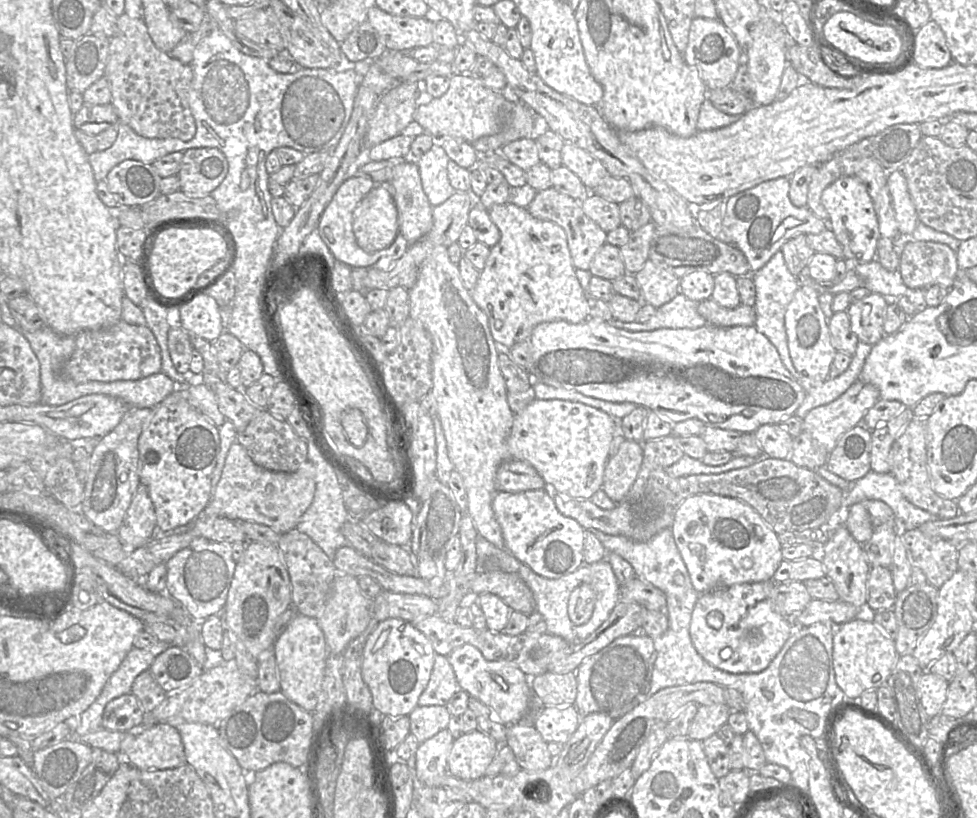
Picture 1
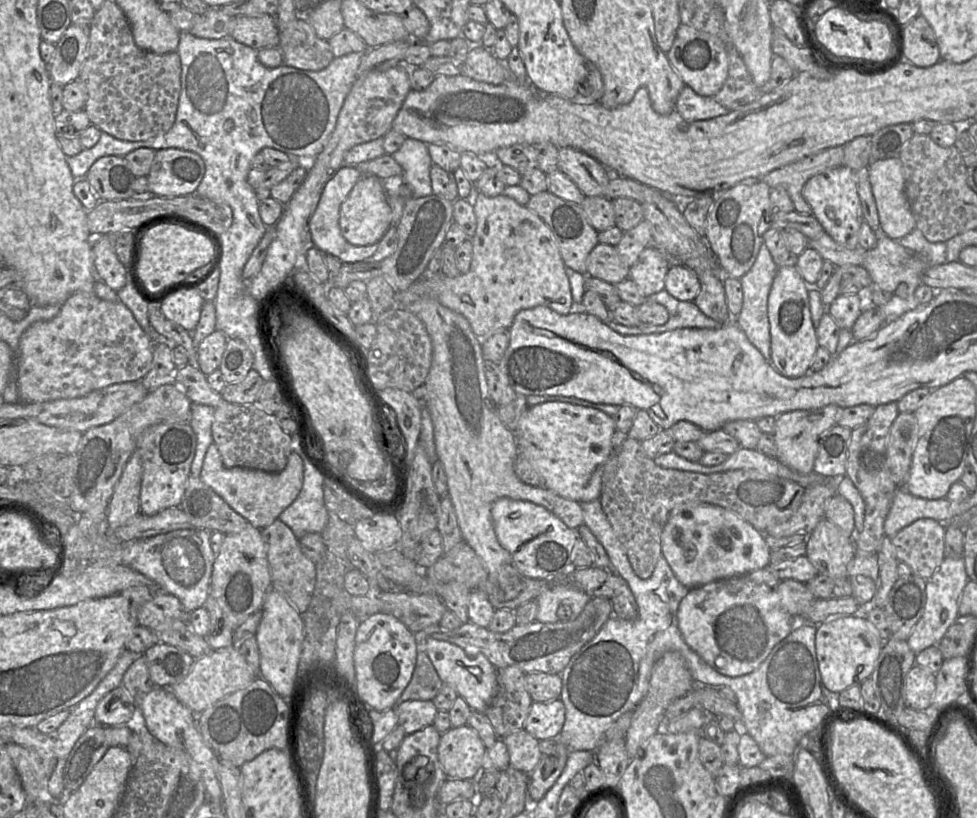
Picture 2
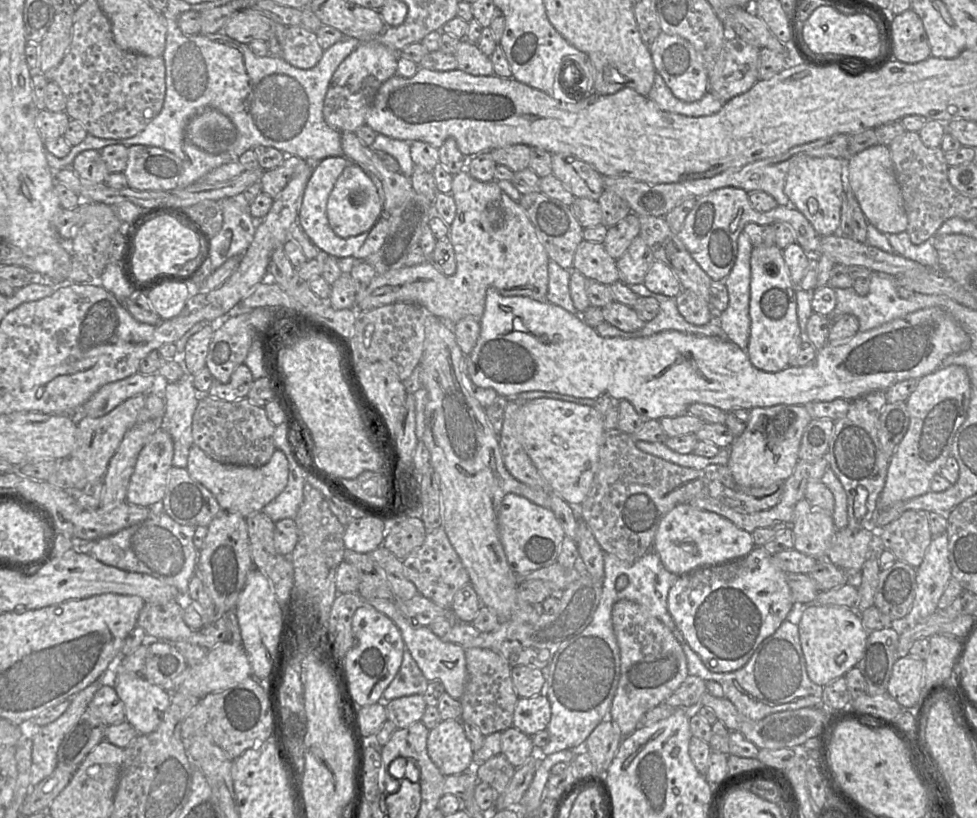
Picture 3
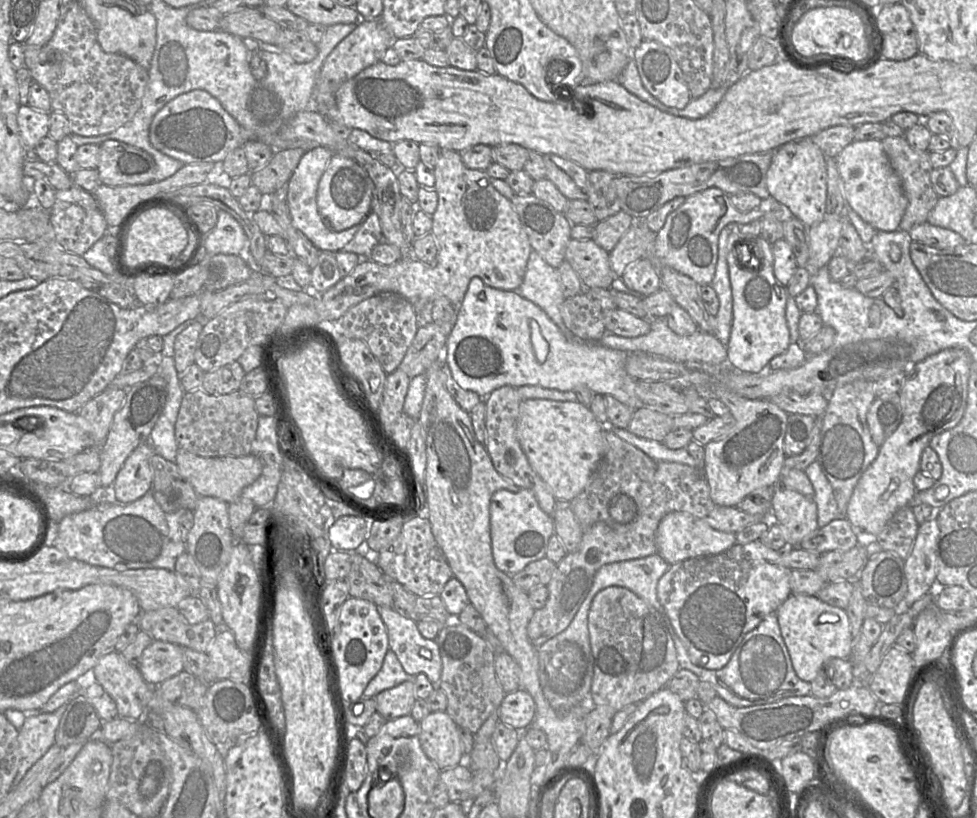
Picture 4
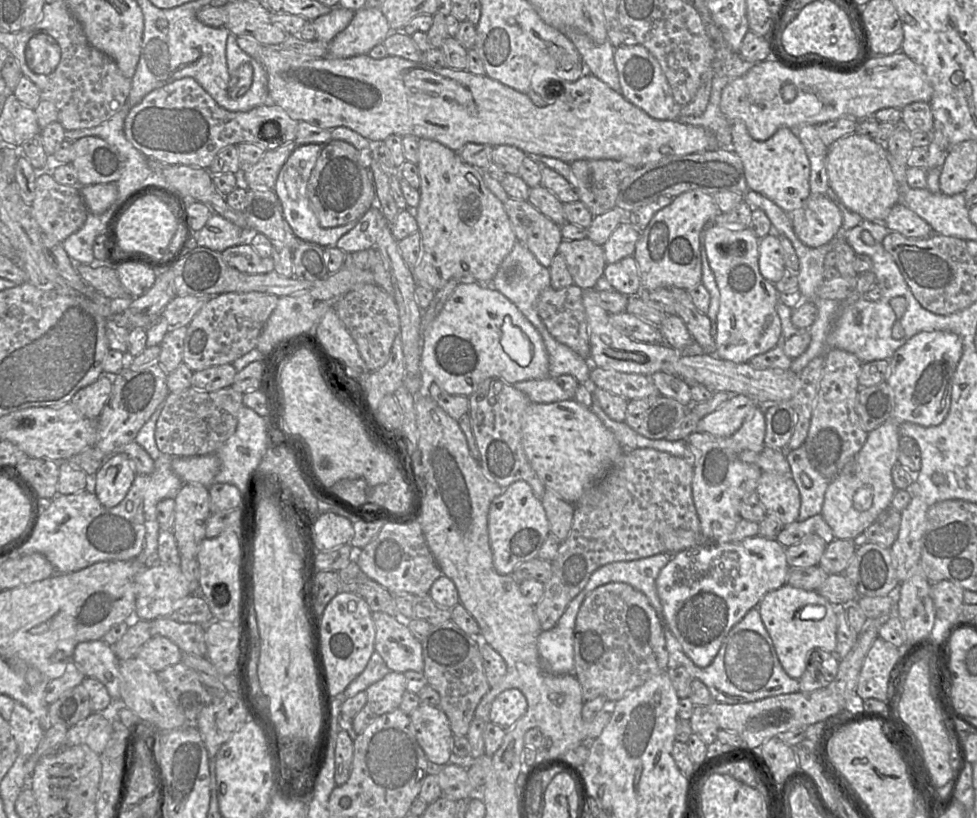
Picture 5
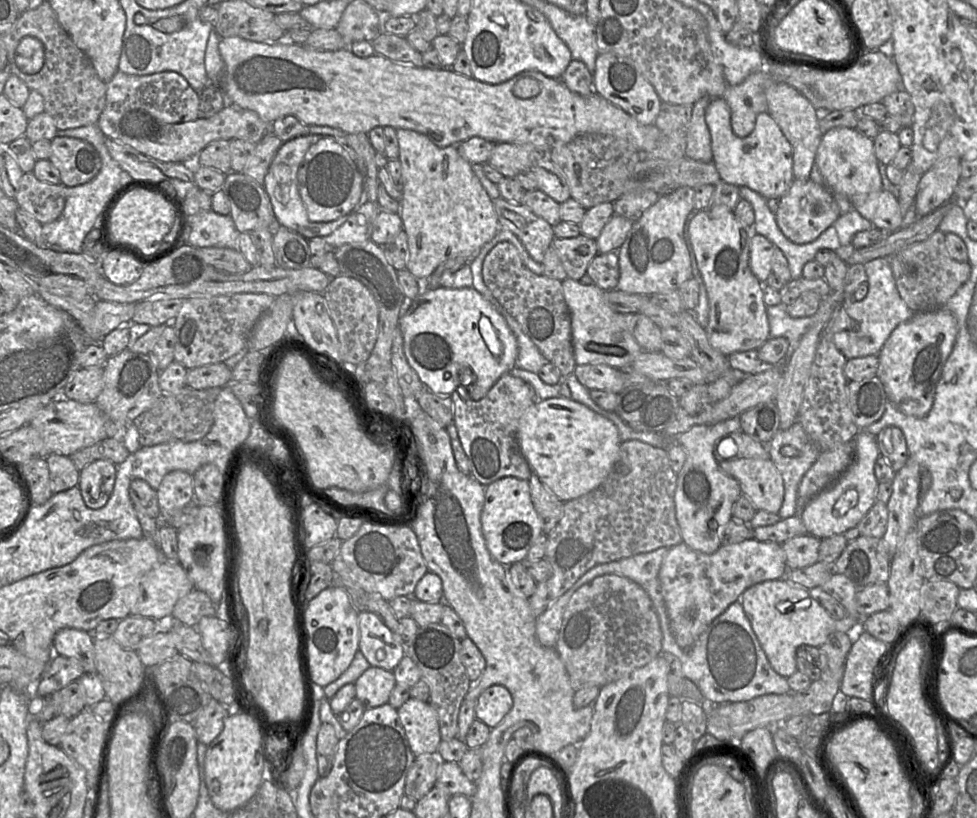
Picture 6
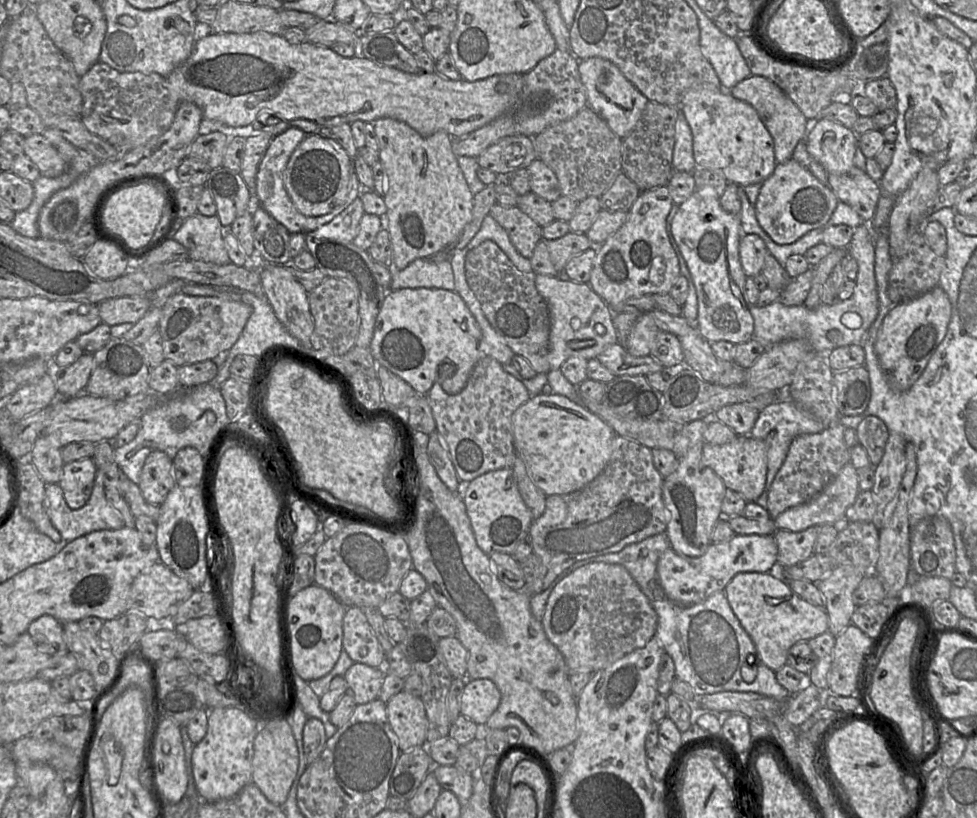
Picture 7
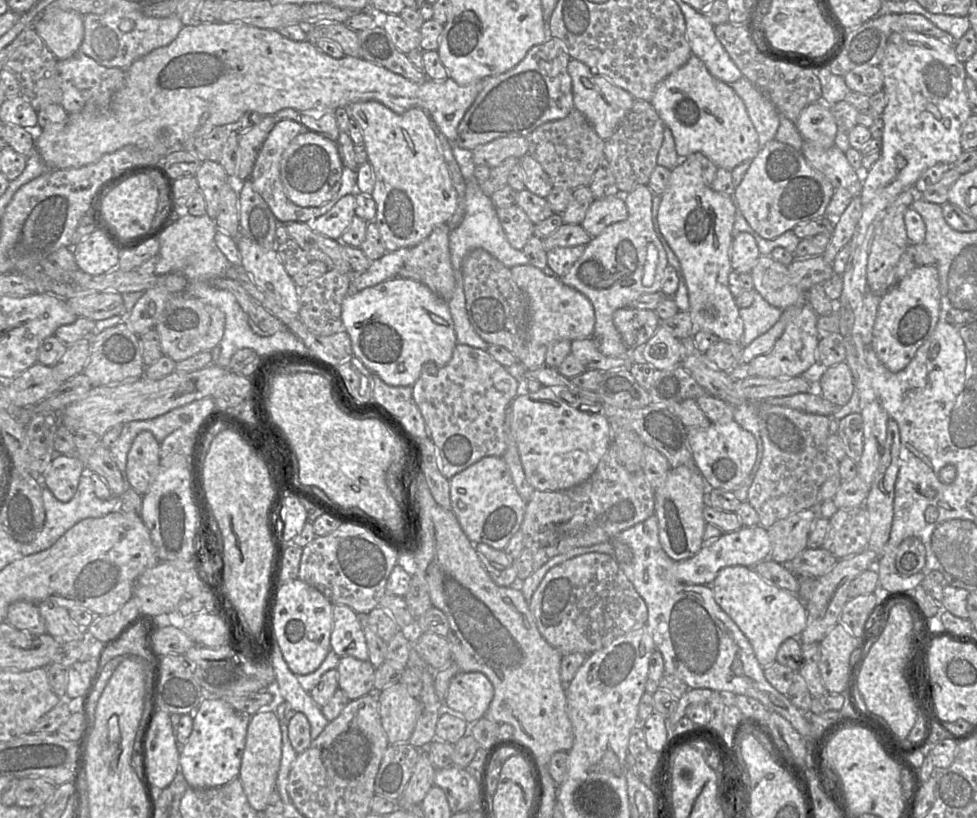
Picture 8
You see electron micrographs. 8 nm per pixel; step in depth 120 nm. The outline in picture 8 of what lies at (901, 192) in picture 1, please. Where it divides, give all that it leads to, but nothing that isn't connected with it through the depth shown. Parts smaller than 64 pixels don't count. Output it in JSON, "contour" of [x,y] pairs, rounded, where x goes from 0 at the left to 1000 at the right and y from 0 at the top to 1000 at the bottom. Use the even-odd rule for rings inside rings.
{"contour":[[[845,126],[827,128],[819,138],[814,153],[824,172],[841,181],[855,177],[859,155]]]}

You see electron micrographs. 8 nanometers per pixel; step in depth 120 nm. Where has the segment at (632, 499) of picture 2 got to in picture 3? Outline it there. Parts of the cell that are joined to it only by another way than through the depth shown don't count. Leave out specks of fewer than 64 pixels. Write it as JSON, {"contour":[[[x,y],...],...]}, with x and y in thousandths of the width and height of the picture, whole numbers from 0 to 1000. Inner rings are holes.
{"contour":[[[632,523],[618,529],[613,551],[612,575],[603,603],[594,616],[594,625],[596,633],[603,642],[610,661],[619,676],[648,688],[669,674],[669,660],[676,637],[685,625],[698,616],[736,628],[767,652],[795,641],[806,641],[809,644],[813,620],[817,612],[824,609],[826,593],[830,589],[840,589],[846,573],[847,565],[844,559],[831,564],[819,562],[810,582],[802,589],[793,589],[785,595],[763,595],[752,589],[744,570],[725,568],[713,575],[689,567],[656,551],[652,548],[647,533]]]}

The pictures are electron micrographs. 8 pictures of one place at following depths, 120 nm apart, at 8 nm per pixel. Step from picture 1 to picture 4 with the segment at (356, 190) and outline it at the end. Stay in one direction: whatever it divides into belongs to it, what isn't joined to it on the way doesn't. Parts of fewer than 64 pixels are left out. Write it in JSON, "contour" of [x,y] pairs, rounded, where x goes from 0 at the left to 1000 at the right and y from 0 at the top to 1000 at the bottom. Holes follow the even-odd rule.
{"contour":[[[325,178],[312,186],[298,218],[294,222],[293,248],[298,270],[327,306],[338,308],[353,307],[369,314],[376,314],[380,306],[392,296],[388,265],[381,258],[367,276],[361,276],[349,284],[334,278],[324,253],[324,232],[327,221],[340,193],[341,186],[334,180]]]}

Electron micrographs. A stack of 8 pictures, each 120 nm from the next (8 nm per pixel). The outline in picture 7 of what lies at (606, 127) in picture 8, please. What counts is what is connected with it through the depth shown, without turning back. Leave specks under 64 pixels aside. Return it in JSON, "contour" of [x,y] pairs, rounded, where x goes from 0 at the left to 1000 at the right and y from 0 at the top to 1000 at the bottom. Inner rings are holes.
{"contour":[[[614,70],[593,73],[595,99],[599,106],[602,131],[612,138],[635,169],[641,167],[654,148],[664,122],[625,75]]]}

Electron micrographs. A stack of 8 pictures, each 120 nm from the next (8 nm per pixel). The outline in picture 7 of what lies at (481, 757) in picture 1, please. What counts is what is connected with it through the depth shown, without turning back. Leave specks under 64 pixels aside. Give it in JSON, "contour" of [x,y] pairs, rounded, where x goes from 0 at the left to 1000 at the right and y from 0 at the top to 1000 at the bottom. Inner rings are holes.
{"contour":[[[412,844],[394,862],[398,884],[411,919],[435,910],[438,880],[431,853]]]}

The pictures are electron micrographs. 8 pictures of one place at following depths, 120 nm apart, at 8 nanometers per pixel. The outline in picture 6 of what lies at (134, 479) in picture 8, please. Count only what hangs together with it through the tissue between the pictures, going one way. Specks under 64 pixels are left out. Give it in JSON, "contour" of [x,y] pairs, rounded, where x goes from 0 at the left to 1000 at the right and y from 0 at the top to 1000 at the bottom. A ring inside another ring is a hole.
{"contour":[[[178,575],[168,582],[160,599],[165,632],[168,626],[178,626],[199,616],[199,589],[195,579]]]}

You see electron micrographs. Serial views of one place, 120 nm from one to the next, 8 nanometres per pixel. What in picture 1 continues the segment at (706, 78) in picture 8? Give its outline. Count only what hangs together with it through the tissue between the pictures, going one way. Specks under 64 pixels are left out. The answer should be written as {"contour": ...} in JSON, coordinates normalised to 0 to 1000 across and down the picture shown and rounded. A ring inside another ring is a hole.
{"contour":[[[862,214],[842,232],[840,248],[849,263],[847,280],[853,282],[861,298],[864,314],[873,319],[874,329],[876,323],[896,318],[902,286],[894,246],[885,225],[876,215]]]}

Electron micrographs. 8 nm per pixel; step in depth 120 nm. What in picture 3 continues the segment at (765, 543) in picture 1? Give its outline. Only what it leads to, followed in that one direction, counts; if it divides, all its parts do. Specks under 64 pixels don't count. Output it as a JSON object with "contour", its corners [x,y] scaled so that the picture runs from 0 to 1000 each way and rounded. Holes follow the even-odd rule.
{"contour":[[[704,616],[694,617],[678,633],[669,660],[669,674],[681,694],[693,704],[757,683],[772,669],[769,652],[736,628]]]}

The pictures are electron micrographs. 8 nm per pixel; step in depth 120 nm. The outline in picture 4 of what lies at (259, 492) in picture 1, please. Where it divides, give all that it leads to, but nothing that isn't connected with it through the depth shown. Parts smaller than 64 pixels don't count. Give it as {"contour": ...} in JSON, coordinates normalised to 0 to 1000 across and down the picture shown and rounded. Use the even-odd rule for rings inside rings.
{"contour":[[[183,548],[179,566],[184,579],[204,606],[219,608],[231,615],[244,611],[249,599],[261,589],[268,578],[268,565],[260,556],[208,559]]]}

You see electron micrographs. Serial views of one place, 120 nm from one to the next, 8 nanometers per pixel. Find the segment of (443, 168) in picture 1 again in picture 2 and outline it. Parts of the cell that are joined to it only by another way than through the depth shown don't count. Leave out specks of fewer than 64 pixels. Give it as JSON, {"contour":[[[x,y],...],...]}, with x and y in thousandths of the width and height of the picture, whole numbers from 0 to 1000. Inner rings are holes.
{"contour":[[[417,169],[400,191],[411,205],[411,215],[419,226],[419,240],[443,237],[440,219],[443,199],[436,175]]]}

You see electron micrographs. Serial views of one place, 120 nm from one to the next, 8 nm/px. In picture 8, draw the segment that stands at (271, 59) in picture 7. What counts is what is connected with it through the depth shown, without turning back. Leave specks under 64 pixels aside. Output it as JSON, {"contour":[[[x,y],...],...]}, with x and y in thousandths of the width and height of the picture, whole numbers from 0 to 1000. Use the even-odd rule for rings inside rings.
{"contour":[[[201,28],[188,31],[173,55],[161,59],[137,75],[129,86],[128,104],[118,116],[108,138],[71,139],[66,152],[37,159],[36,183],[49,208],[80,205],[129,178],[158,175],[164,166],[172,163],[179,165],[183,178],[187,181],[187,176],[200,164],[210,163],[222,154],[238,155],[253,137],[262,137],[268,142],[280,141],[292,132],[305,137],[341,137],[345,132],[374,123],[386,123],[406,139],[422,132],[433,133],[462,178],[465,178],[470,150],[492,109],[493,99],[472,105],[461,95],[455,99],[437,95],[433,101],[424,101],[369,71],[340,71],[319,50],[299,50],[282,37],[248,28]]]}

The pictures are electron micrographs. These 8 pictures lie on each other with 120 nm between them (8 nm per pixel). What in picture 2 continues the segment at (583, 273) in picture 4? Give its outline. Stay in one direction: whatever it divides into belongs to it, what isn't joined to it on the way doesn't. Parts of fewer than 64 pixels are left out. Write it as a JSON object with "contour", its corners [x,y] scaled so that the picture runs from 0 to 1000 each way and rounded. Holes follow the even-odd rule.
{"contour":[[[612,297],[600,318],[599,336],[632,347],[643,340],[644,328],[634,315],[631,303]]]}

